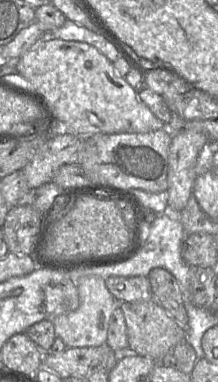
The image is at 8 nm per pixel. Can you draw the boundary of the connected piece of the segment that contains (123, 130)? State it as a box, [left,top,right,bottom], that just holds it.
[17,39,165,136]

